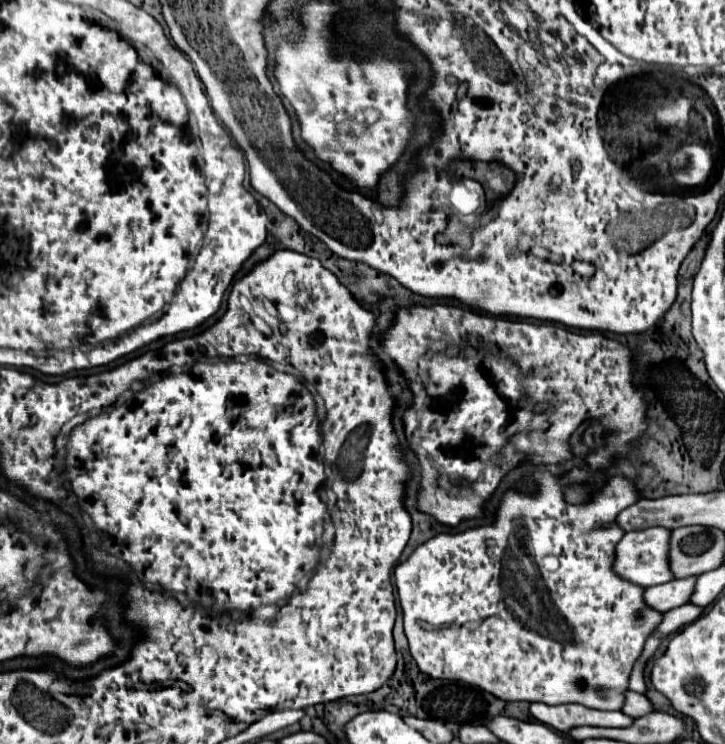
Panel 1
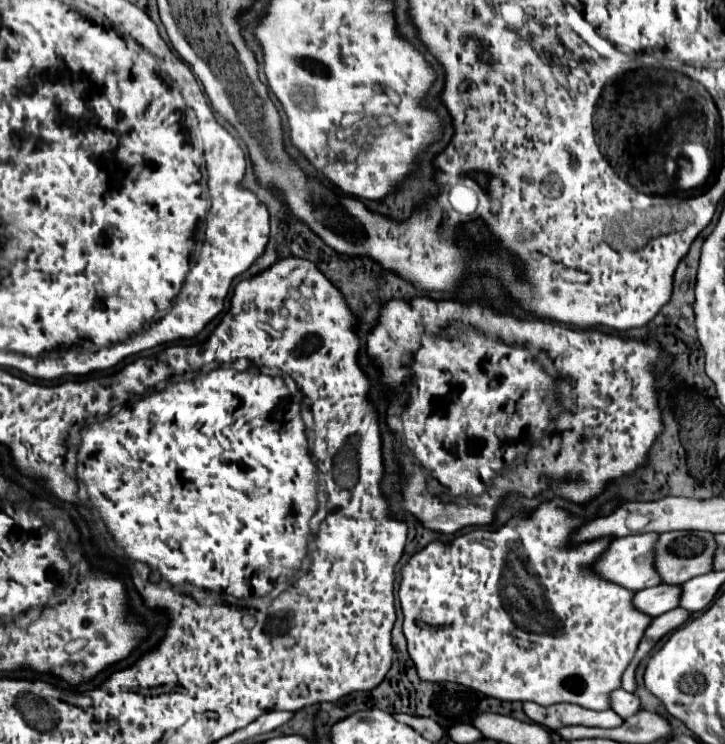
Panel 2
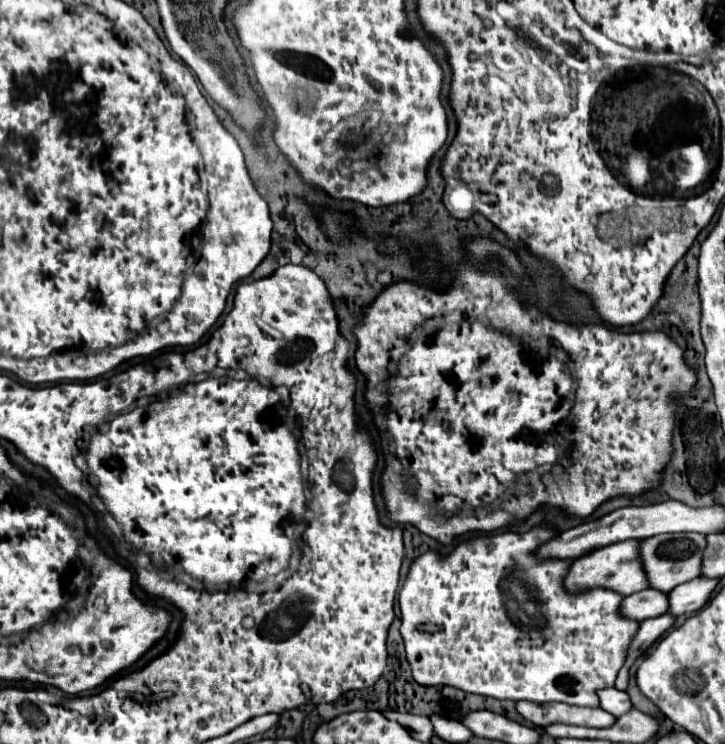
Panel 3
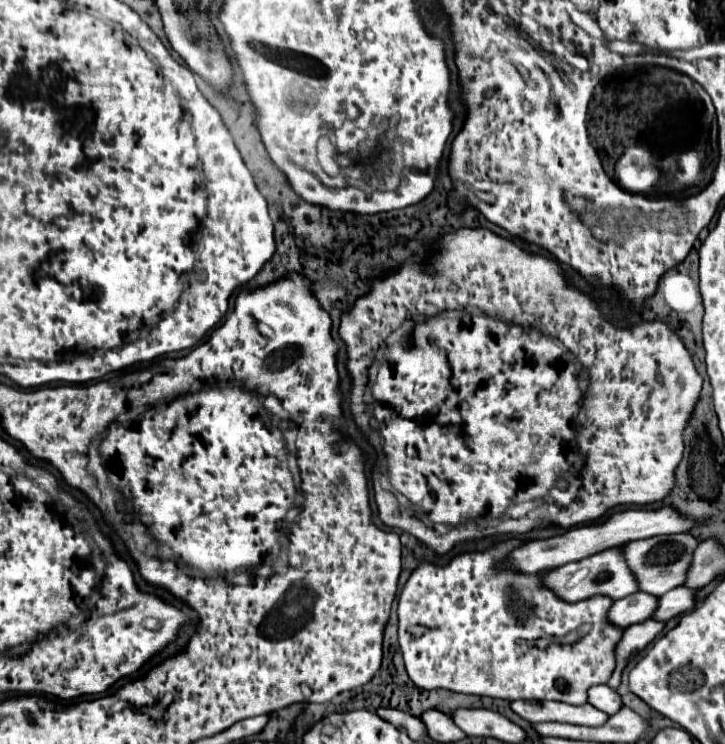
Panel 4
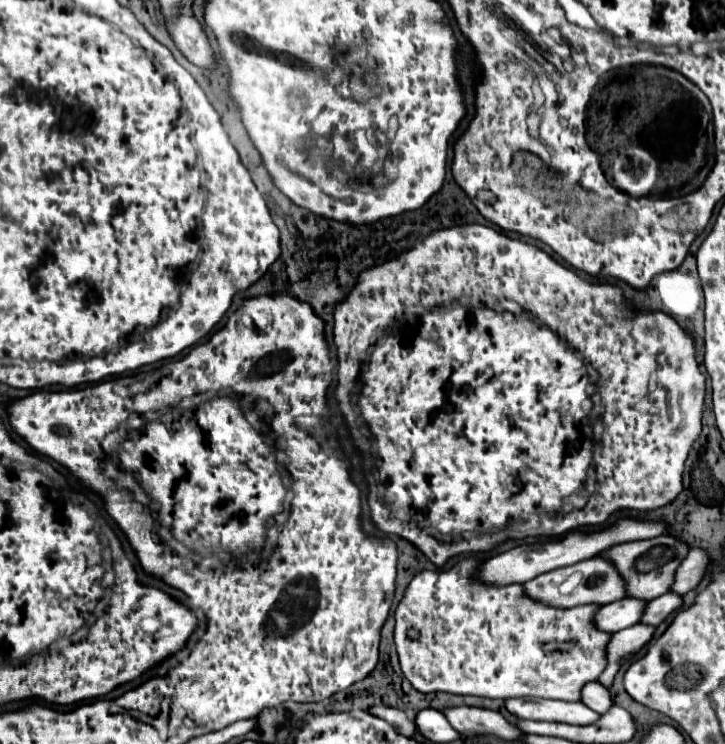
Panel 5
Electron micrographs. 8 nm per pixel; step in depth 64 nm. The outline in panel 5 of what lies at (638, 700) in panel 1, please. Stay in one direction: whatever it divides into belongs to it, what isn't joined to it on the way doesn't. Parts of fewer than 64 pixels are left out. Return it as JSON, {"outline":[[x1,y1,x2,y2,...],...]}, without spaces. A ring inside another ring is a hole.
{"outline":[[588,682,584,688,582,688,582,702,596,710,598,714,604,714,608,712,608,708,612,708,612,698,610,698,610,692,608,688,604,688,600,682]]}

